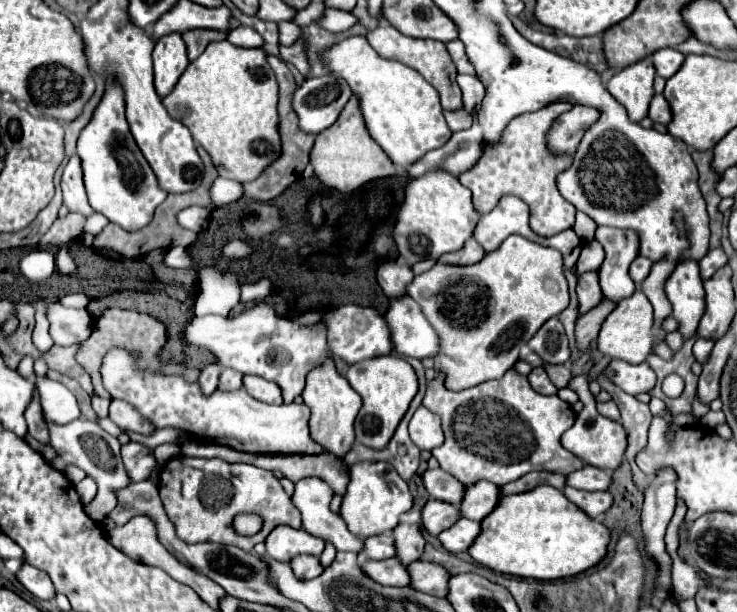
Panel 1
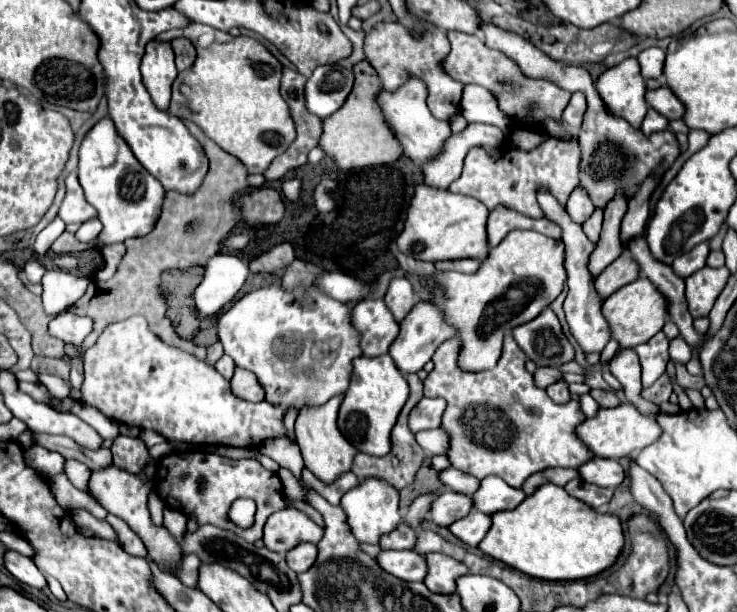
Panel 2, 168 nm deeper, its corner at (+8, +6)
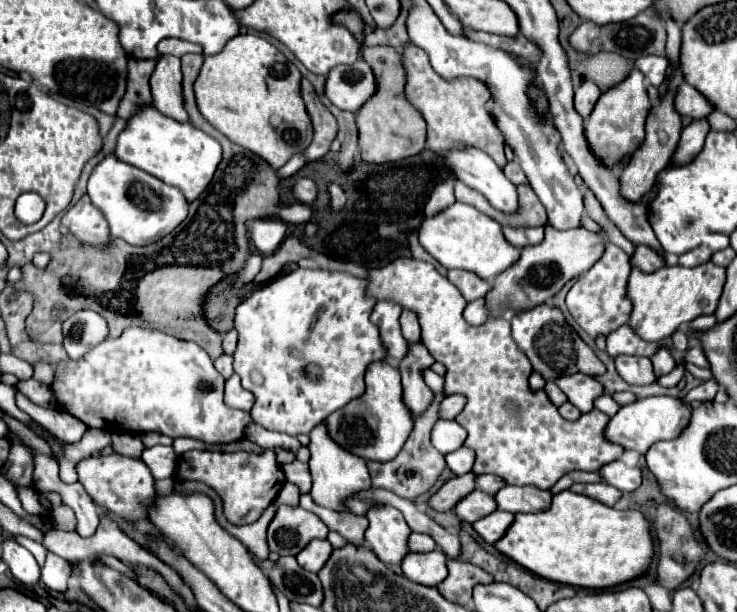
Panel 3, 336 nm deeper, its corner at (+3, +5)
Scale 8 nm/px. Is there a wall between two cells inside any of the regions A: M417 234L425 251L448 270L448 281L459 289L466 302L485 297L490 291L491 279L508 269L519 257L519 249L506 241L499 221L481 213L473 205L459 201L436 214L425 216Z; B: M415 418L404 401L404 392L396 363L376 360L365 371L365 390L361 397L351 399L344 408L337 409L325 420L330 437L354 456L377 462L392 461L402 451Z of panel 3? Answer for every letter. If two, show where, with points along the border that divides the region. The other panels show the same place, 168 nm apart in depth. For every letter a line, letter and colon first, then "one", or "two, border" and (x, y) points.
A: two, border (448, 270), (462, 268), (490, 280)
B: one

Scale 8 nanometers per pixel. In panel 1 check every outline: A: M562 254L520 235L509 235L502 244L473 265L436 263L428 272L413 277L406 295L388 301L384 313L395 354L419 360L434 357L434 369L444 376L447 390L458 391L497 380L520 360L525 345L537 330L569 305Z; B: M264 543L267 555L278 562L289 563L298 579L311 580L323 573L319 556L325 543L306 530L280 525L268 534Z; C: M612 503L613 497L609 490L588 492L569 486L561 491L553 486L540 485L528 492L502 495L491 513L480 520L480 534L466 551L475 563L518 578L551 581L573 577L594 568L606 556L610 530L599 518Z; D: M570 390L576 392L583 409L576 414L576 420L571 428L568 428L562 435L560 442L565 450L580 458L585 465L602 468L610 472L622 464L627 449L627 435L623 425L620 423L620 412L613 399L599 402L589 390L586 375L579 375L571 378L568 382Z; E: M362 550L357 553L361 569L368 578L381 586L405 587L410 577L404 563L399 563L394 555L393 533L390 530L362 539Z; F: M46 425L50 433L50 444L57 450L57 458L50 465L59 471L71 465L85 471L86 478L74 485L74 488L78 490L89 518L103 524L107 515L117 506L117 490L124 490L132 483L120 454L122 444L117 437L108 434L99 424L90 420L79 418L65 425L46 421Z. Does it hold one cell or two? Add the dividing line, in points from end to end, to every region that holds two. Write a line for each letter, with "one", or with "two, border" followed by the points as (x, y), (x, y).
A: two, border (406, 295), (420, 307), (425, 319), (436, 333), (438, 348), (434, 356)
B: two, border (318, 557), (302, 554), (293, 557), (288, 562)
C: two, border (563, 491), (562, 493), (588, 517), (598, 519)
D: two, border (596, 401), (596, 409), (602, 415), (614, 421), (619, 421)
E: two, border (393, 557), (375, 560), (367, 559), (361, 562)
F: two, border (86, 477), (88, 476), (95, 483), (97, 490), (94, 497), (84, 505)

